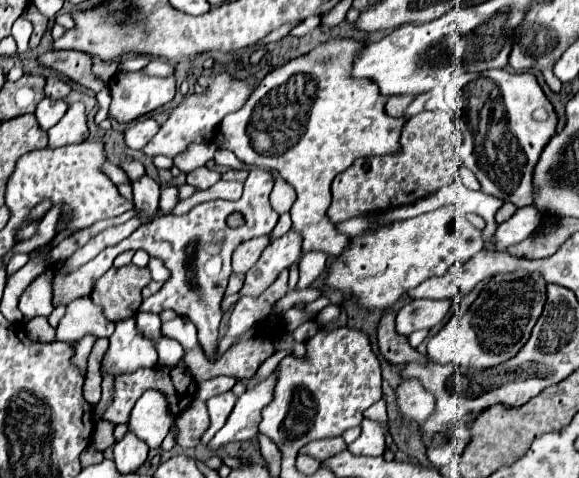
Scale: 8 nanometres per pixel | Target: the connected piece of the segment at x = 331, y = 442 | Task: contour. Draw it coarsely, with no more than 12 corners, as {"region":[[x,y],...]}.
{"region":[[340,436],[314,440],[300,452],[324,462],[346,448]]}

